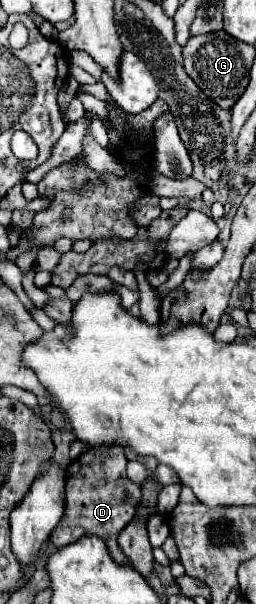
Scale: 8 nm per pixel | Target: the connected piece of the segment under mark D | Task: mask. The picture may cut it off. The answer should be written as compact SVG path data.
M91 448L67 466L65 516L51 534L51 542L57 548L73 544L83 536L95 534L107 544L113 560L117 564L125 564L125 556L119 550L117 536L135 518L137 506L141 504L141 486L127 478L125 464L127 458L123 454L123 448L107 448L107 452L95 452L95 448Z

